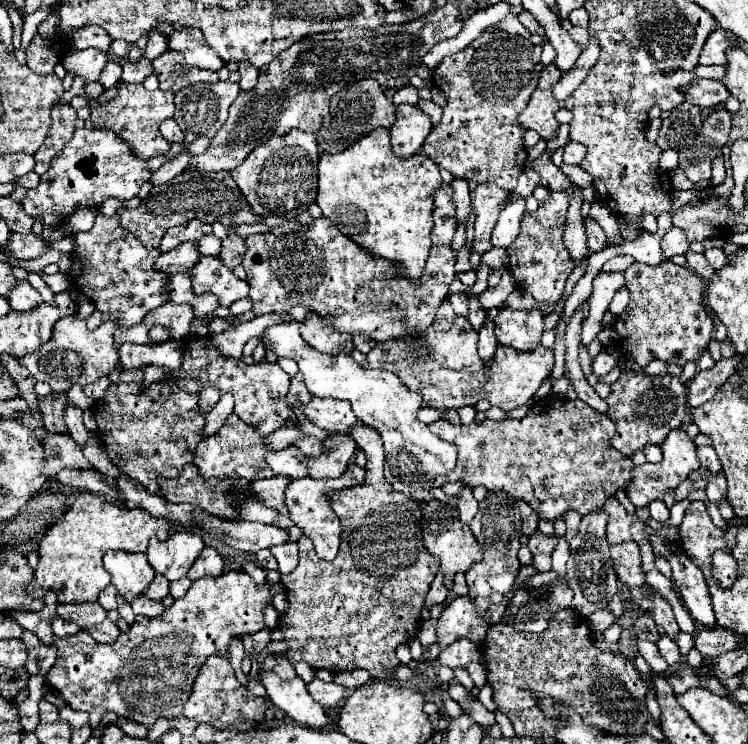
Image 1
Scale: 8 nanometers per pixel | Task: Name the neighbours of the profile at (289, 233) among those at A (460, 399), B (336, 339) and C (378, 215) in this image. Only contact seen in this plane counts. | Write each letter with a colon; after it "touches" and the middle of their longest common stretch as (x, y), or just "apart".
A: touches (414, 330)
B: touches (339, 331)
C: touches (367, 251)

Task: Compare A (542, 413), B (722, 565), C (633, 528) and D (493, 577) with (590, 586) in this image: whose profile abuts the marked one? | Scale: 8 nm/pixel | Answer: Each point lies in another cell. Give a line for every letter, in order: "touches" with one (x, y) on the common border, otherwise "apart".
A: touches (592, 512)
B: apart
C: touches (605, 526)
D: apart

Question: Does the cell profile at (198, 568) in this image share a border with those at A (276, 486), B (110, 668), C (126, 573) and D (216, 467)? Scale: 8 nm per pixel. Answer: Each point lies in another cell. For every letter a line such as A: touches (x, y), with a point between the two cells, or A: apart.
A: apart
B: touches (208, 576)
C: apart
D: apart

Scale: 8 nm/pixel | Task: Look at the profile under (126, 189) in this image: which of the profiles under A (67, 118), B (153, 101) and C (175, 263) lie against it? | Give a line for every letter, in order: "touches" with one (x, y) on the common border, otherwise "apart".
A: touches (62, 147)
B: touches (123, 140)
C: apart

